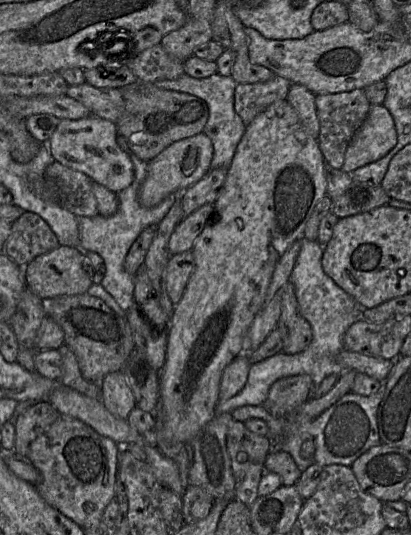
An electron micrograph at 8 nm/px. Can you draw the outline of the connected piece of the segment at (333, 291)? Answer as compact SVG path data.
M304 240L290 278L295 287L300 313L311 325L312 341L299 353L286 354L281 351L252 364L242 390L224 403L219 404L216 408L216 414L231 413L233 410L247 405L263 405L271 385L283 377L307 374L312 378L314 389L328 375L336 374L339 376L345 370L336 361L336 355L345 349L344 336L348 328L357 320L363 319L363 308L324 272L322 267L323 251L323 245L317 240Z

